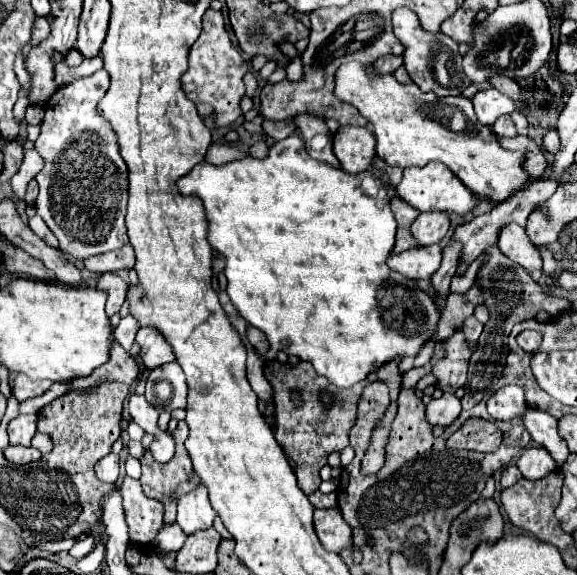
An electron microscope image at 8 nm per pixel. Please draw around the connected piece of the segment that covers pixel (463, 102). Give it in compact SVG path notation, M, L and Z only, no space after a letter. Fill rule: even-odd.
M356 61L338 67L334 97L354 105L368 121L376 135L376 155L392 167L406 169L414 165L422 167L432 159L442 161L464 181L464 185L468 185L468 189L492 201L504 201L512 191L526 187L530 181L530 175L522 169L522 153L502 149L486 125L482 125L480 137L472 101L466 97L438 97L432 91L424 93L414 83L402 85L394 75L380 75L372 65ZM456 111L464 115L464 123L456 121Z

